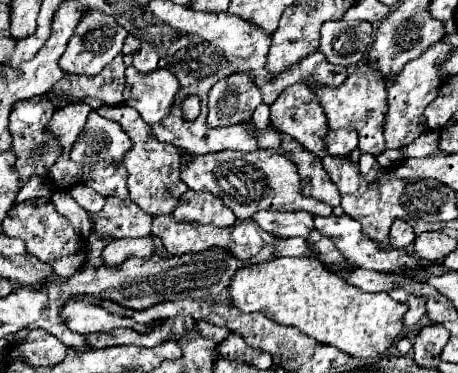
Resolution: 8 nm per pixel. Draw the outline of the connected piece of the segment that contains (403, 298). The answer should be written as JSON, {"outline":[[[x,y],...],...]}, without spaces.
{"outline":[[[393,290],[391,296],[395,296],[395,300],[399,302],[405,302],[409,306],[407,314],[403,316],[403,326],[409,328],[409,326],[415,326],[419,322],[419,318],[425,314],[425,300],[419,298],[419,296],[413,296],[413,294],[403,294],[401,290]]]}

